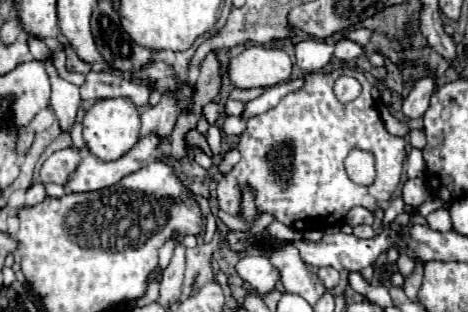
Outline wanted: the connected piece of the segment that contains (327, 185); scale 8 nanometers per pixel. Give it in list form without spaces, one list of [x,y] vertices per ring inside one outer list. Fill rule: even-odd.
[[[337,68],[333,72],[311,72],[311,74],[307,74],[305,84],[299,90],[283,96],[281,102],[275,108],[267,110],[265,114],[253,116],[247,120],[247,128],[239,136],[237,150],[241,152],[241,160],[217,184],[217,198],[219,198],[221,210],[225,210],[231,216],[239,216],[239,204],[241,204],[243,188],[249,186],[253,190],[253,196],[255,196],[257,212],[259,214],[267,212],[275,220],[279,220],[281,224],[285,224],[293,230],[311,230],[311,228],[313,230],[327,230],[329,226],[341,224],[353,206],[363,206],[369,212],[375,212],[379,202],[387,202],[393,198],[393,194],[401,182],[403,160],[405,160],[405,140],[391,136],[385,130],[383,120],[381,120],[379,110],[377,110],[377,104],[371,98],[369,80],[363,76],[363,72],[357,72],[351,68]],[[343,74],[357,78],[363,86],[359,98],[355,98],[353,102],[347,102],[347,104],[339,102],[333,94],[333,82]],[[355,148],[367,150],[375,158],[377,176],[375,176],[373,184],[369,184],[369,186],[361,186],[361,184],[351,182],[351,178],[345,172],[343,162],[345,162],[347,154]],[[287,154],[289,154],[291,166],[283,166],[287,162]]]

